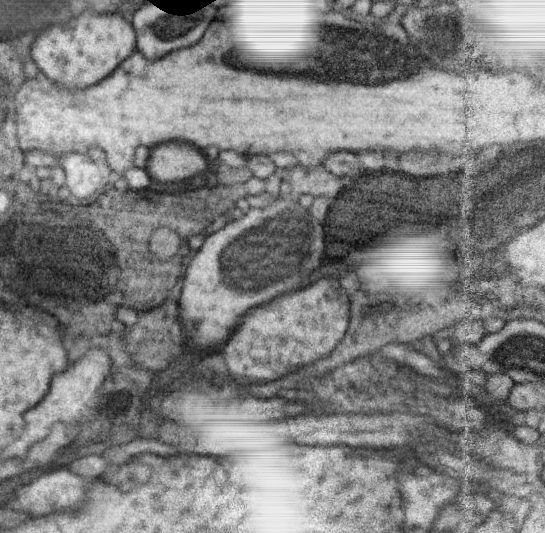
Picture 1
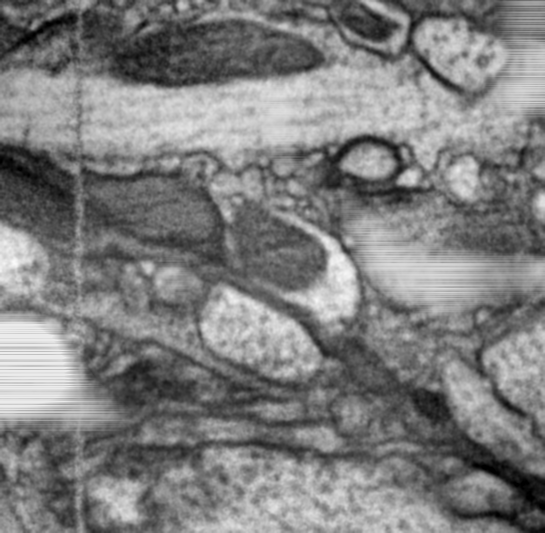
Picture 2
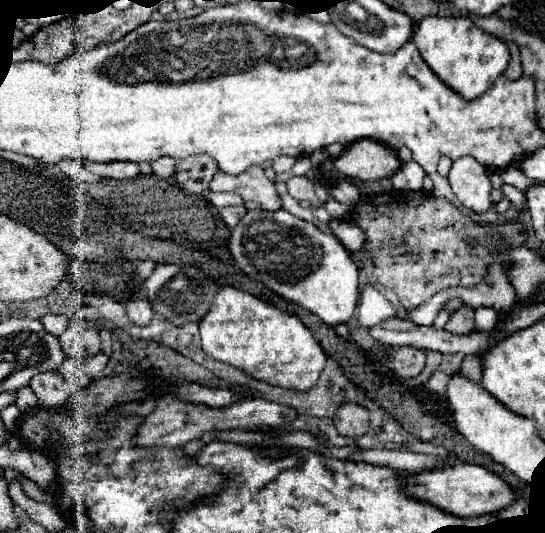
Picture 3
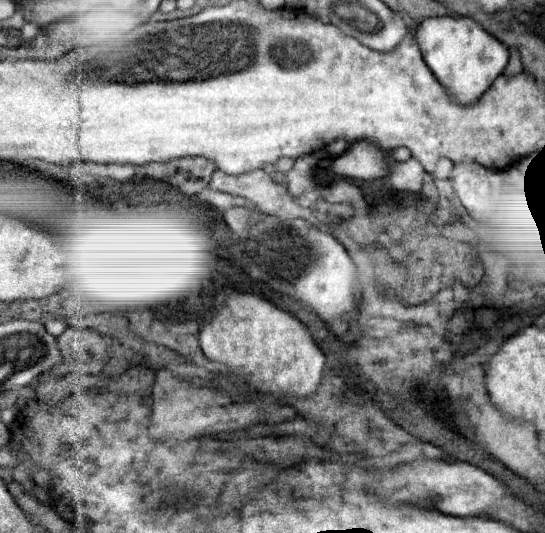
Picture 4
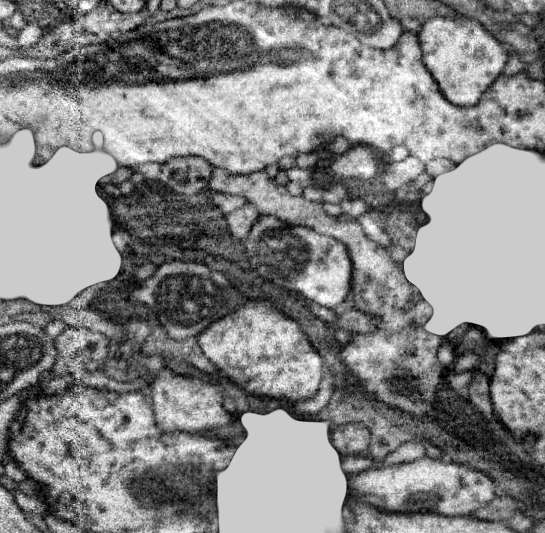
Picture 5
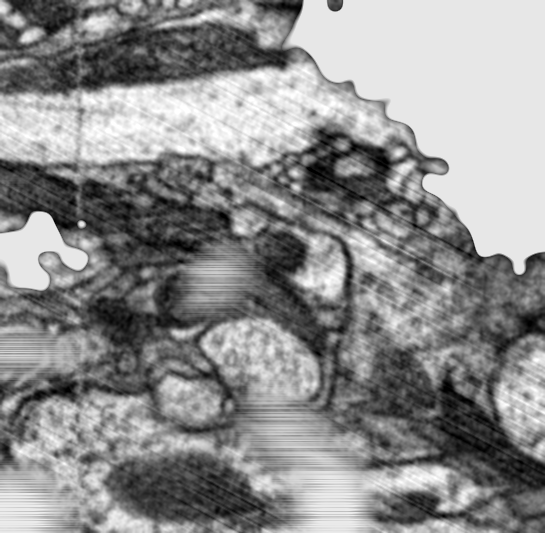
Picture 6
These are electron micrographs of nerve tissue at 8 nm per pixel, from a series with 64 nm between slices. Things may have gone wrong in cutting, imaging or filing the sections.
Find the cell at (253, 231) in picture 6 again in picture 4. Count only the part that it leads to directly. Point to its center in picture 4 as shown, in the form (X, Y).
(236, 218)

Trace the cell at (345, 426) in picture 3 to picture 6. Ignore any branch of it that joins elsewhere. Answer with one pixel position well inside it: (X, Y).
(356, 446)

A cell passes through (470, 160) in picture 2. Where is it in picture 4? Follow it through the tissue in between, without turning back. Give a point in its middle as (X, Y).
(480, 188)

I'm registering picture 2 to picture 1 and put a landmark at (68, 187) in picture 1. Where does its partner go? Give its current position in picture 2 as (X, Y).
(476, 187)

